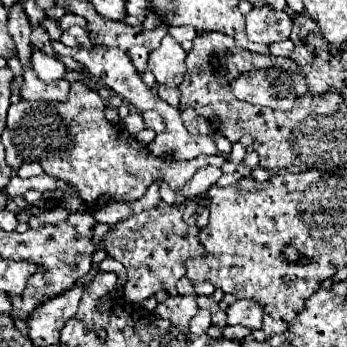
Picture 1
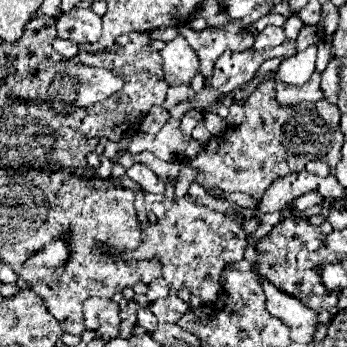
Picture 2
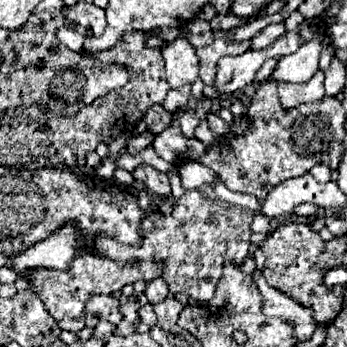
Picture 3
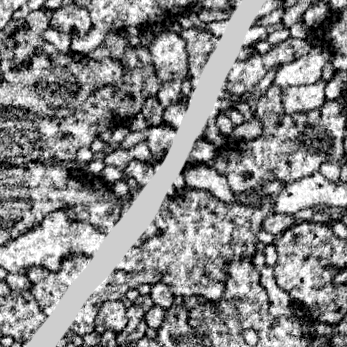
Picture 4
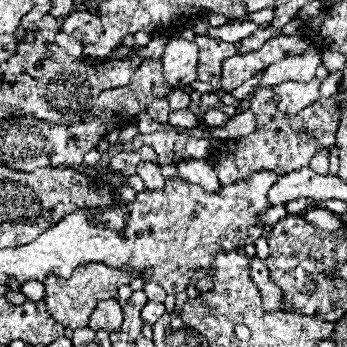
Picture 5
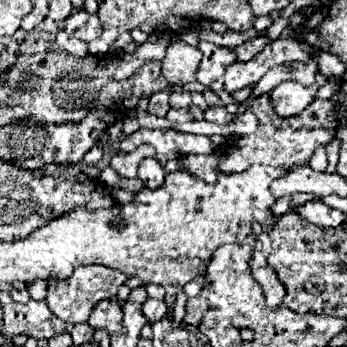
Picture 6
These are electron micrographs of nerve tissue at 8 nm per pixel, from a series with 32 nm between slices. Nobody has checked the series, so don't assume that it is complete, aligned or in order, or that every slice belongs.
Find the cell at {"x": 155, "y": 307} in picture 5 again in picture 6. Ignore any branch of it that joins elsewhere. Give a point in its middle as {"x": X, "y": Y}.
{"x": 153, "y": 309}

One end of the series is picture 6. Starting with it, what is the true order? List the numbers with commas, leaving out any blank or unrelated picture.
6, 5, 4, 3, 2, 1

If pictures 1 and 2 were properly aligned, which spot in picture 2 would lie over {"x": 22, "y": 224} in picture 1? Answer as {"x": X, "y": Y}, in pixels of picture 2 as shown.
{"x": 324, "y": 224}

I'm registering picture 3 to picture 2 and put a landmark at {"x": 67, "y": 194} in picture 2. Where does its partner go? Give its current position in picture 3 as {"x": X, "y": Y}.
{"x": 68, "y": 193}

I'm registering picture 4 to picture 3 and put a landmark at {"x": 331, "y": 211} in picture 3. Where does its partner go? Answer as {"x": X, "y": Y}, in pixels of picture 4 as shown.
{"x": 346, "y": 210}

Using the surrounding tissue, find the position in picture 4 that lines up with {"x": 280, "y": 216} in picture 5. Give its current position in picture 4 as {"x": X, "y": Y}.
{"x": 292, "y": 222}

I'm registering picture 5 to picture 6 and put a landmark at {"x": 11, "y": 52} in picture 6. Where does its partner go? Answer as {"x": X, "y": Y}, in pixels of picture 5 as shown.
{"x": 9, "y": 50}

